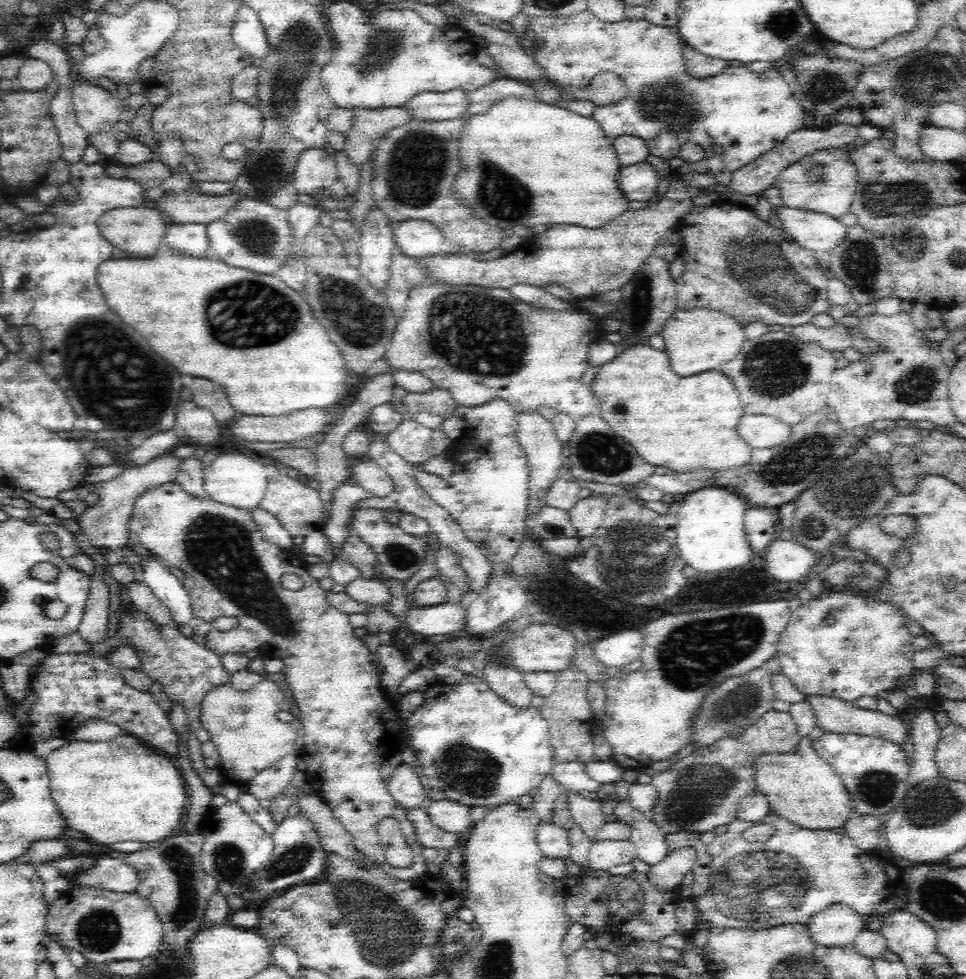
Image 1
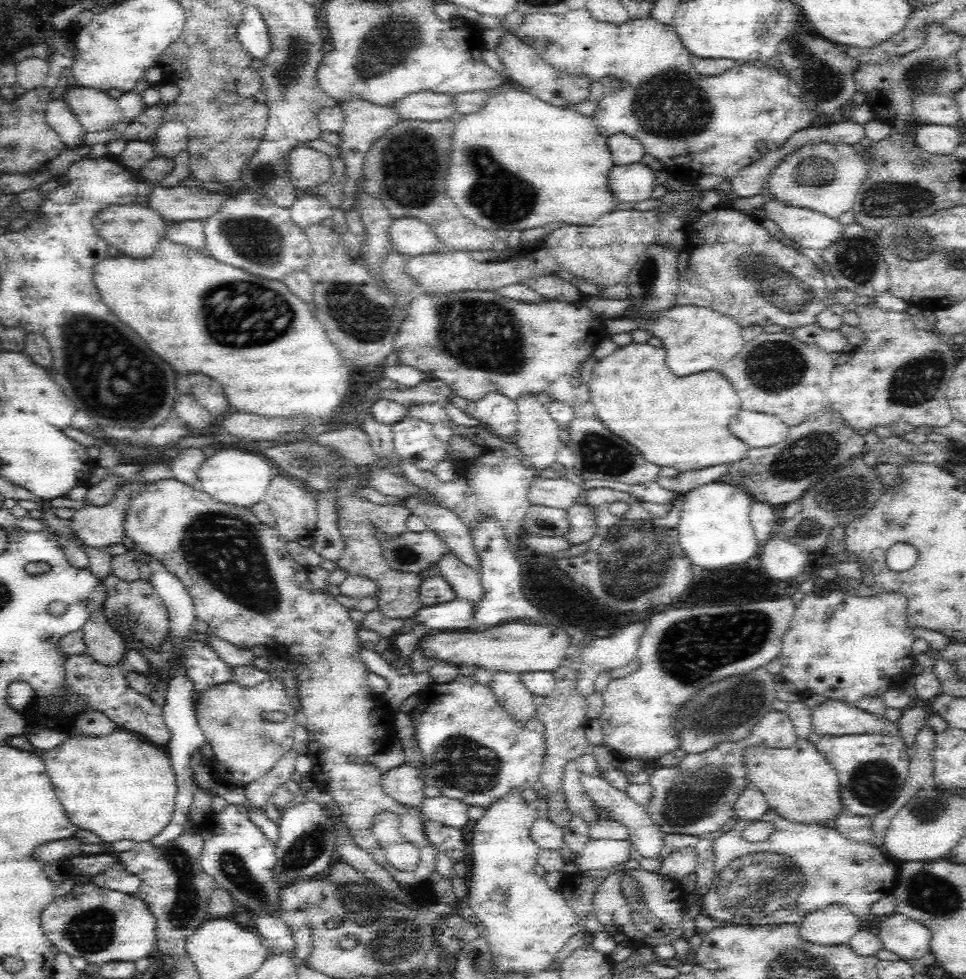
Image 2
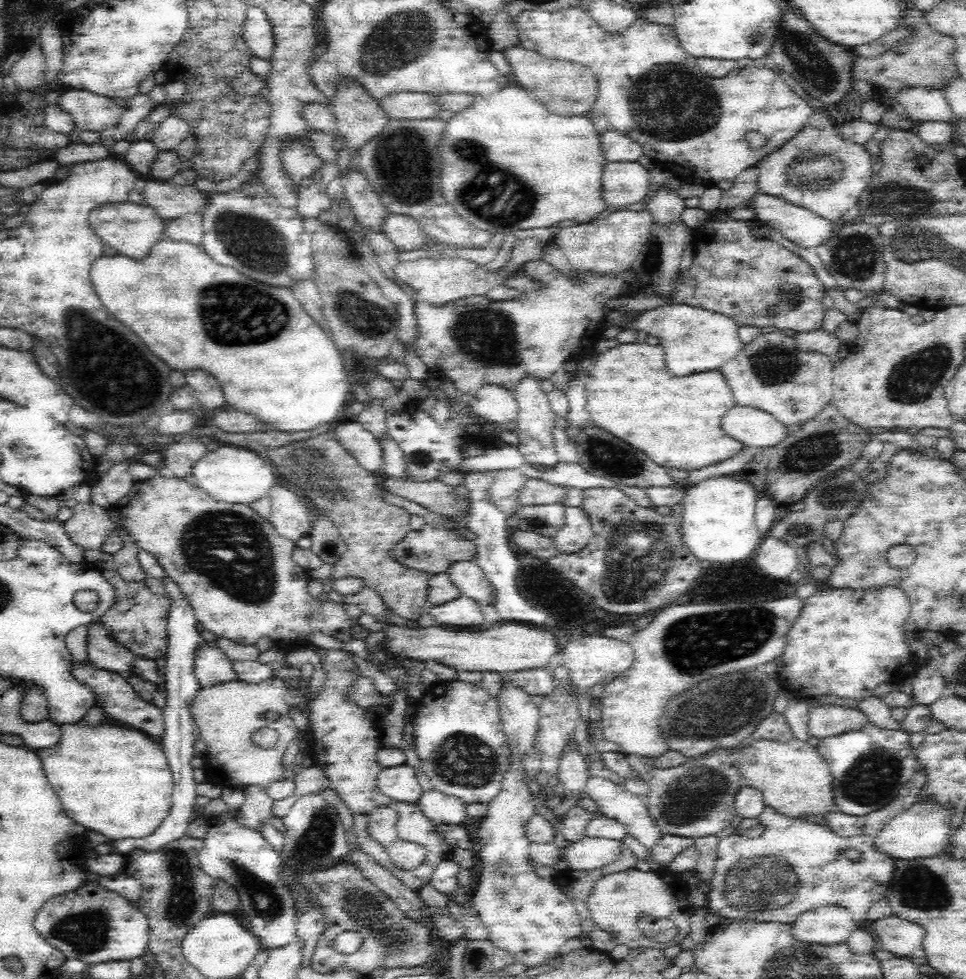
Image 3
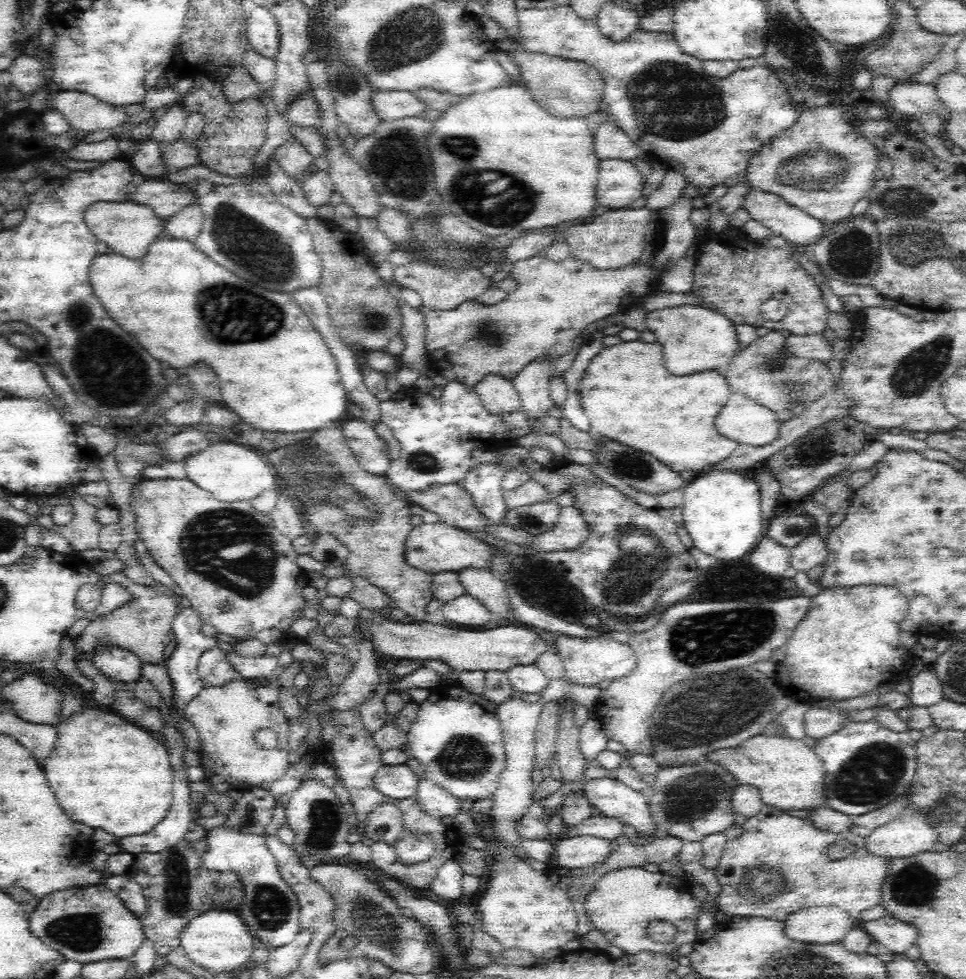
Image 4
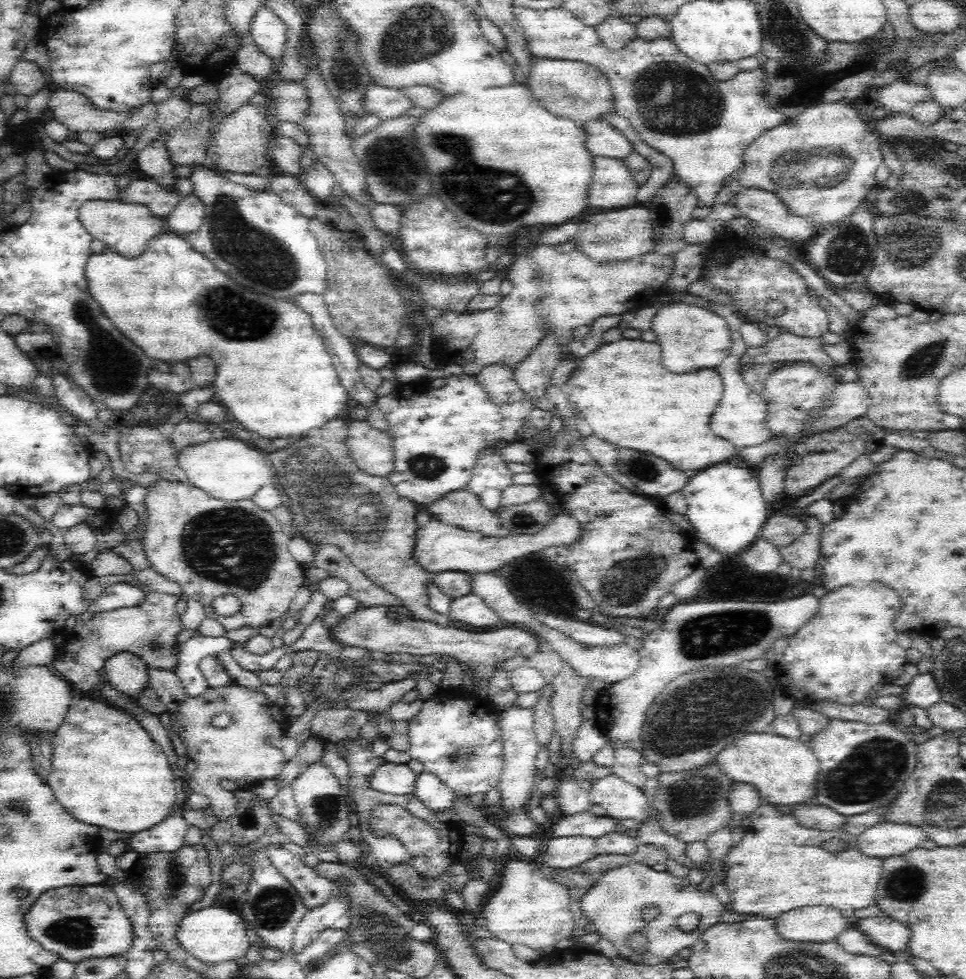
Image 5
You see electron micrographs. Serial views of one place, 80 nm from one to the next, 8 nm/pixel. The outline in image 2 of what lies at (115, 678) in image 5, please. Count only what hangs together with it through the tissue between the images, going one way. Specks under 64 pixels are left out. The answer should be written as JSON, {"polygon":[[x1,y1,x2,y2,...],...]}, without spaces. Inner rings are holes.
{"polygon":[[103,602,102,606,88,614,81,629,86,643,85,653,100,664,115,666,126,647,120,633,110,625]]}

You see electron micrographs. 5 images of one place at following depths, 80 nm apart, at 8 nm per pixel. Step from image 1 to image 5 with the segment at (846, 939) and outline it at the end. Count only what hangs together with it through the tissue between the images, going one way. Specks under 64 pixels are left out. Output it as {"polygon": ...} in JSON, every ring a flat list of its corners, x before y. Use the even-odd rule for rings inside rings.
{"polygon":[[805,906,775,918,780,937,791,942,812,944,836,941,840,934,855,927,853,921,832,906]]}

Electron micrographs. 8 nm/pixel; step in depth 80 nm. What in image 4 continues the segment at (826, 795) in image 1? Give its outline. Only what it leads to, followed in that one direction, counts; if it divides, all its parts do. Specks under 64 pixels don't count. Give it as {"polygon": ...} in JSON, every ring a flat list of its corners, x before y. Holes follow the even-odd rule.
{"polygon":[[756,735,731,749,720,749,709,753,706,758,728,769,738,784,754,786,765,806,781,812,813,811,828,806,826,796,824,763,816,751,802,740,774,735]]}

